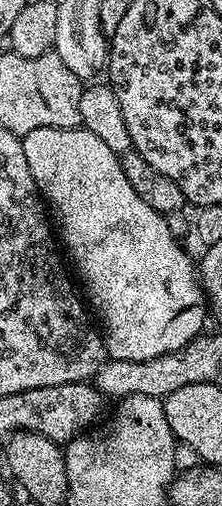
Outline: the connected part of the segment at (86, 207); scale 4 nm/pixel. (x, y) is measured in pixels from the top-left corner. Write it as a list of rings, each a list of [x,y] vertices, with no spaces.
[[[41,127],[41,128],[40,128],[40,129],[38,129],[38,130],[37,130],[37,131],[29,131],[29,132],[28,132],[28,133],[24,133],[24,134],[22,134],[22,137],[21,137],[21,140],[22,140],[22,143],[23,143],[23,150],[24,150],[24,151],[25,151],[25,163],[29,163],[29,171],[30,171],[30,172],[31,172],[31,174],[32,174],[32,175],[33,175],[33,179],[34,179],[34,180],[35,180],[35,185],[36,185],[36,187],[38,187],[38,188],[39,188],[39,196],[40,196],[40,197],[42,197],[42,198],[43,198],[43,200],[44,200],[44,202],[45,202],[45,205],[46,205],[46,208],[47,208],[47,209],[48,209],[48,210],[49,210],[49,213],[50,213],[50,216],[51,216],[51,217],[52,217],[52,218],[53,218],[53,221],[54,221],[54,224],[55,224],[55,225],[56,225],[56,226],[57,226],[57,237],[58,237],[58,240],[59,240],[59,241],[60,241],[60,242],[61,242],[61,245],[62,245],[62,248],[63,248],[63,249],[64,249],[64,250],[65,250],[65,253],[66,253],[66,249],[65,249],[65,248],[67,248],[67,253],[68,253],[68,254],[67,254],[67,253],[66,253],[66,256],[67,256],[67,257],[68,257],[68,258],[69,258],[69,261],[70,261],[70,257],[69,257],[69,256],[71,256],[71,261],[72,261],[72,262],[71,262],[71,261],[70,261],[70,264],[71,264],[71,265],[72,265],[72,266],[73,266],[73,269],[74,269],[74,265],[73,265],[73,264],[75,264],[75,269],[76,269],[76,271],[77,271],[77,272],[79,272],[79,277],[80,277],[80,278],[79,278],[79,277],[78,277],[78,280],[79,280],[79,281],[80,281],[80,282],[82,282],[82,281],[81,281],[81,280],[83,280],[83,281],[87,281],[87,297],[88,297],[88,298],[87,298],[87,297],[86,297],[86,300],[87,300],[87,301],[88,301],[88,302],[89,302],[89,305],[90,305],[90,301],[89,301],[89,300],[91,300],[91,305],[92,305],[92,307],[93,307],[93,308],[95,308],[95,313],[96,313],[96,315],[97,315],[97,316],[99,316],[99,321],[100,321],[100,322],[99,322],[99,321],[98,321],[98,324],[99,324],[99,325],[100,325],[100,326],[101,326],[101,336],[102,336],[102,338],[103,338],[103,343],[104,343],[104,345],[106,345],[106,346],[107,346],[107,355],[108,355],[108,358],[110,358],[110,360],[113,360],[113,361],[148,361],[148,360],[149,360],[149,359],[157,359],[157,358],[158,358],[158,357],[160,357],[160,356],[161,356],[161,355],[165,355],[165,354],[166,354],[166,353],[175,353],[175,352],[177,352],[177,350],[178,350],[178,349],[184,349],[184,348],[185,348],[185,346],[186,346],[186,345],[188,345],[188,343],[189,343],[189,342],[190,342],[190,341],[193,341],[193,340],[195,340],[195,338],[196,338],[196,337],[198,337],[198,336],[200,336],[200,333],[201,333],[201,330],[202,330],[202,329],[199,329],[199,328],[201,328],[201,327],[202,327],[202,325],[203,325],[203,309],[204,309],[204,306],[203,306],[203,304],[204,304],[204,301],[205,301],[205,298],[204,298],[204,295],[203,295],[203,291],[202,291],[202,288],[201,288],[201,286],[200,286],[200,283],[199,283],[199,275],[198,275],[198,272],[197,272],[197,265],[196,265],[196,262],[195,262],[195,261],[194,261],[194,260],[193,260],[193,257],[192,257],[192,261],[191,261],[191,257],[190,257],[190,255],[189,255],[189,254],[187,254],[187,253],[183,253],[183,249],[182,249],[182,247],[181,247],[181,246],[179,246],[179,245],[182,245],[182,244],[180,244],[180,242],[179,242],[179,241],[178,241],[178,240],[177,240],[177,238],[176,238],[176,237],[174,237],[174,235],[172,235],[172,234],[171,234],[171,233],[170,233],[170,227],[169,227],[169,225],[168,225],[168,218],[167,218],[167,217],[166,217],[166,216],[164,216],[164,214],[162,214],[162,213],[158,213],[158,212],[157,212],[157,211],[155,211],[155,210],[153,210],[153,209],[152,209],[152,208],[151,208],[151,207],[149,207],[149,206],[148,206],[148,204],[146,204],[146,203],[145,203],[145,202],[144,202],[144,200],[142,200],[142,199],[141,199],[141,198],[140,198],[140,196],[138,196],[138,195],[137,195],[137,194],[136,194],[136,192],[135,192],[135,191],[133,191],[133,188],[132,188],[132,184],[130,184],[130,183],[129,183],[129,181],[128,181],[128,179],[127,179],[127,178],[126,178],[126,177],[125,177],[125,171],[123,171],[123,170],[122,170],[122,163],[121,163],[121,161],[120,161],[120,158],[121,158],[121,157],[120,157],[120,154],[117,154],[117,153],[114,153],[114,152],[113,152],[113,151],[109,151],[109,147],[108,147],[108,146],[107,146],[107,145],[106,145],[106,143],[104,143],[104,141],[103,141],[103,140],[101,140],[101,139],[97,139],[97,135],[93,135],[93,131],[89,131],[89,130],[88,130],[88,129],[85,129],[85,128],[82,128],[82,127],[80,127],[80,128],[77,128],[77,129],[54,129],[54,128],[53,128],[53,127]]]

